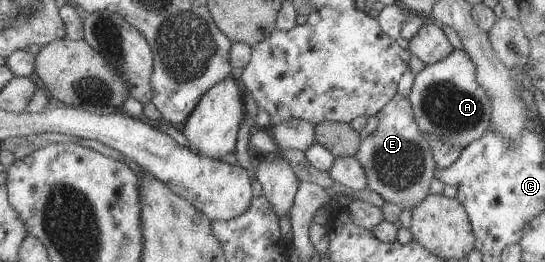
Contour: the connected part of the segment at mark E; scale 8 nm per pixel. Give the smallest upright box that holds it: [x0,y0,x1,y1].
[354,93,437,209]

